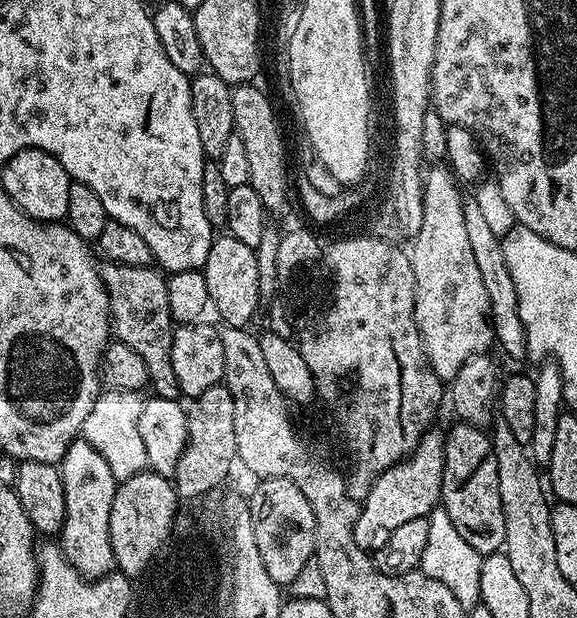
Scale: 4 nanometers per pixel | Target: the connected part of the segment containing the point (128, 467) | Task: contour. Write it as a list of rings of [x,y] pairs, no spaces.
[[[103,390],[97,402],[93,402],[93,410],[89,410],[89,415],[85,417],[81,439],[89,442],[89,446],[105,458],[116,482],[133,478],[147,468],[145,442],[141,438],[143,401],[144,397],[138,392]]]

